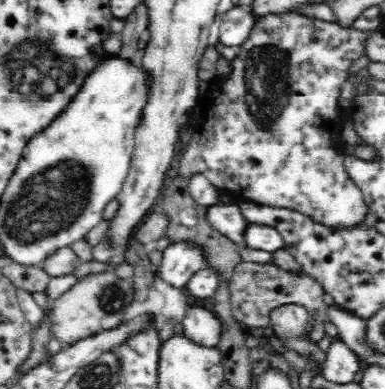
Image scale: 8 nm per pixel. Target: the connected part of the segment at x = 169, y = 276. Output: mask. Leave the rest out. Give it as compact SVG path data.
M170 243L162 251L154 274L167 285L183 289L188 277L203 267L206 267L204 255L192 243Z

